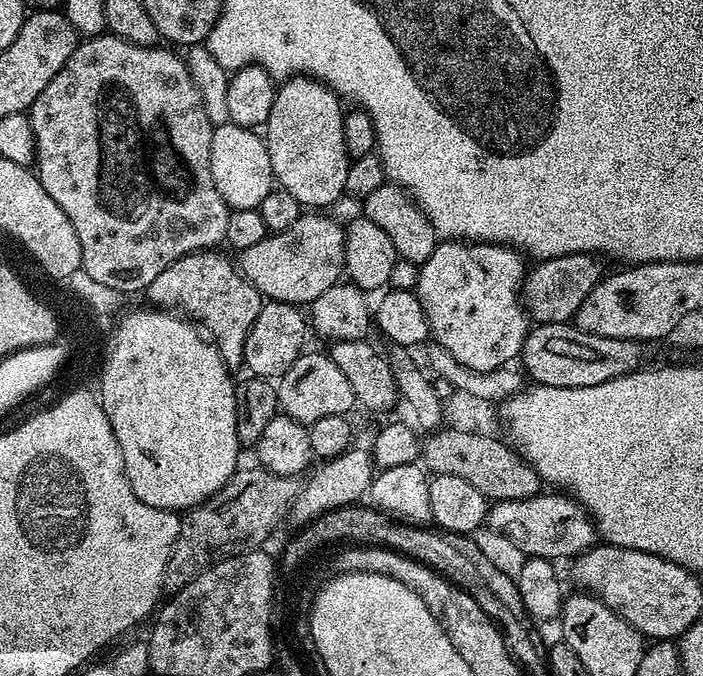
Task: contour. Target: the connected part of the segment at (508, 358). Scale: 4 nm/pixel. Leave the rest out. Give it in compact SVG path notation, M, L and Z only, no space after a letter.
M445 239L437 243L434 254L419 265L420 273L414 291L422 302L422 310L426 310L431 339L438 341L462 366L489 372L511 365L519 357L530 327L530 317L518 295L526 275L524 263L526 260L521 253L504 244Z

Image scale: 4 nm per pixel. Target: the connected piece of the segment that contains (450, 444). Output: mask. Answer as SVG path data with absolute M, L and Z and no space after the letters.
M452 428L425 435L422 440L423 467L438 476L454 474L454 478L466 478L466 482L475 486L490 502L528 500L531 496L541 495L539 474L503 439L495 440L494 437L492 434L459 433Z

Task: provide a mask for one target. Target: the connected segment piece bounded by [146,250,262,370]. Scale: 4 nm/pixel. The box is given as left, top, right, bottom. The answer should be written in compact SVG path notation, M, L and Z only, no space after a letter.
M205 250L178 258L178 262L166 266L166 270L150 282L146 297L149 305L160 310L175 310L207 329L224 363L229 369L236 370L244 363L246 334L250 334L250 326L254 326L254 318L258 318L262 297L240 273L239 267L228 265L222 253L220 250Z

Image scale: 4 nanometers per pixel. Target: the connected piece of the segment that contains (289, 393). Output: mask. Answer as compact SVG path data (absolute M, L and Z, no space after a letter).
M308 350L301 354L294 362L294 366L290 366L290 370L286 370L286 374L280 377L276 384L276 397L280 403L279 411L305 426L318 422L318 418L330 418L330 414L348 416L351 408L357 407L354 390L350 390L350 382L342 375L342 370L338 370L338 366L334 366L332 357L327 351L311 352Z

